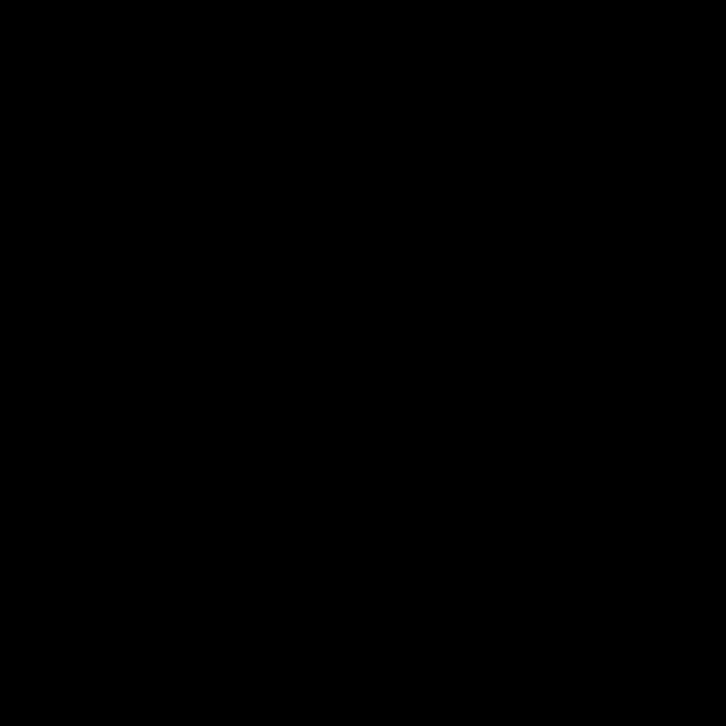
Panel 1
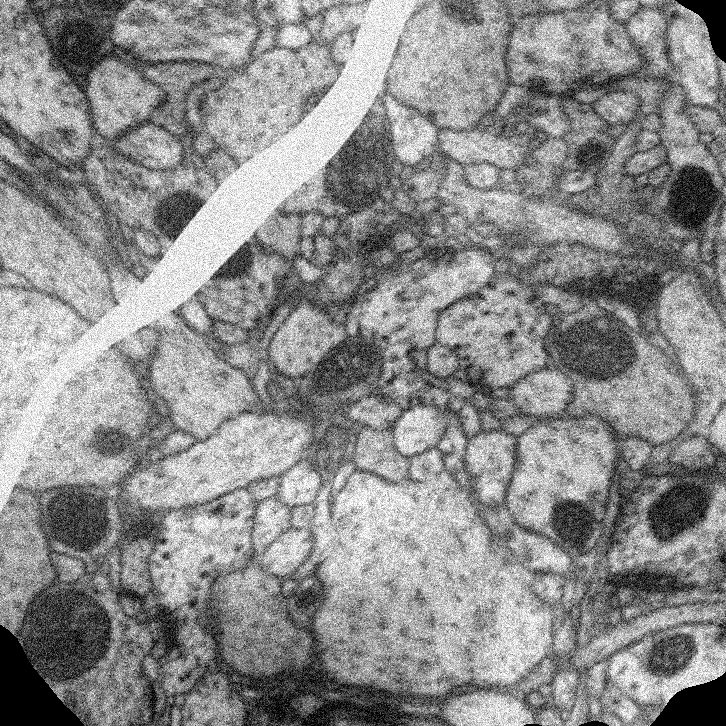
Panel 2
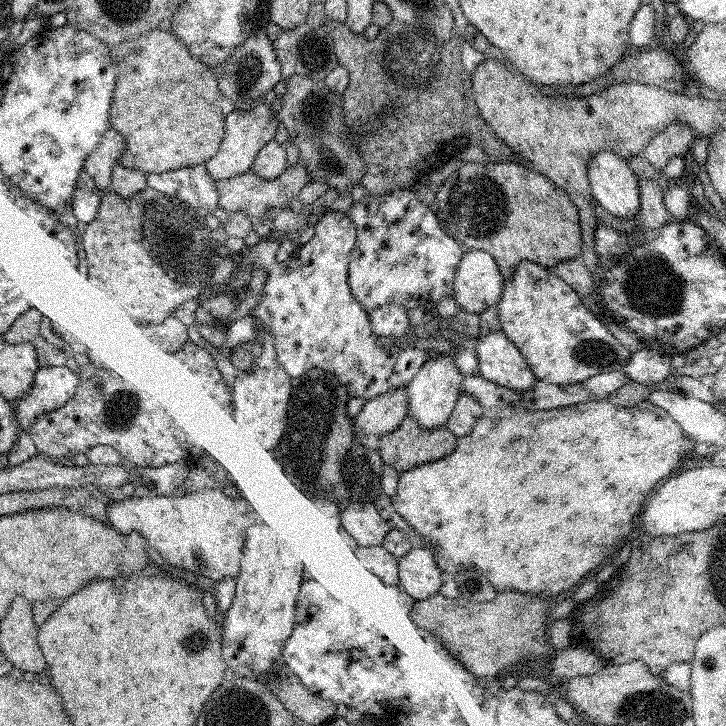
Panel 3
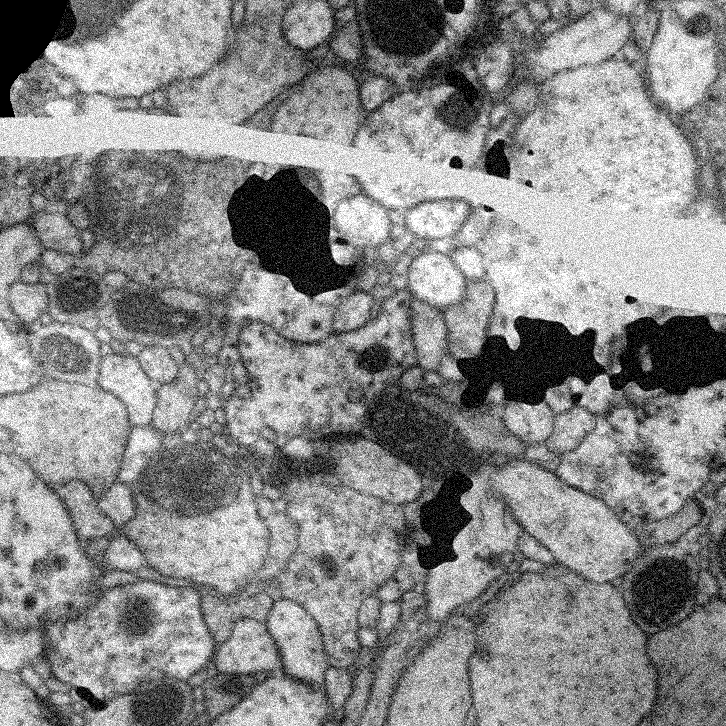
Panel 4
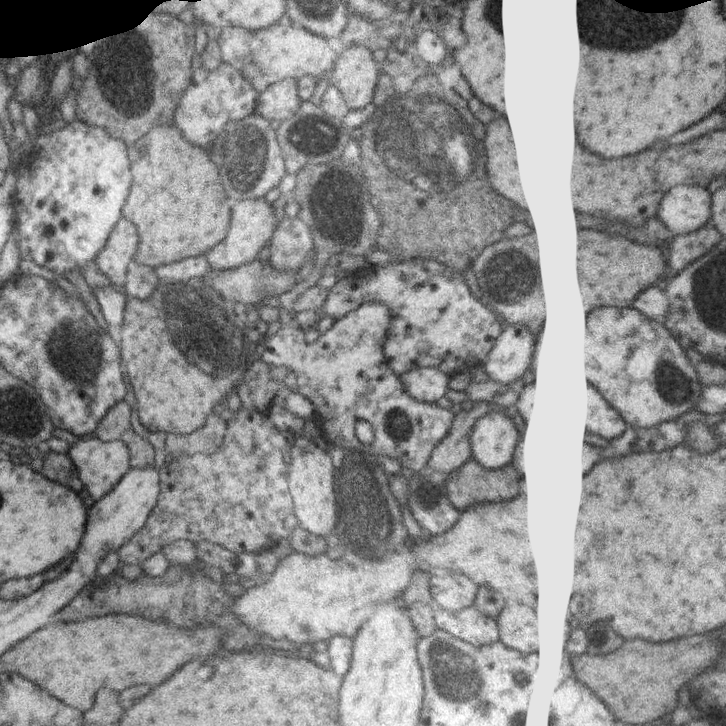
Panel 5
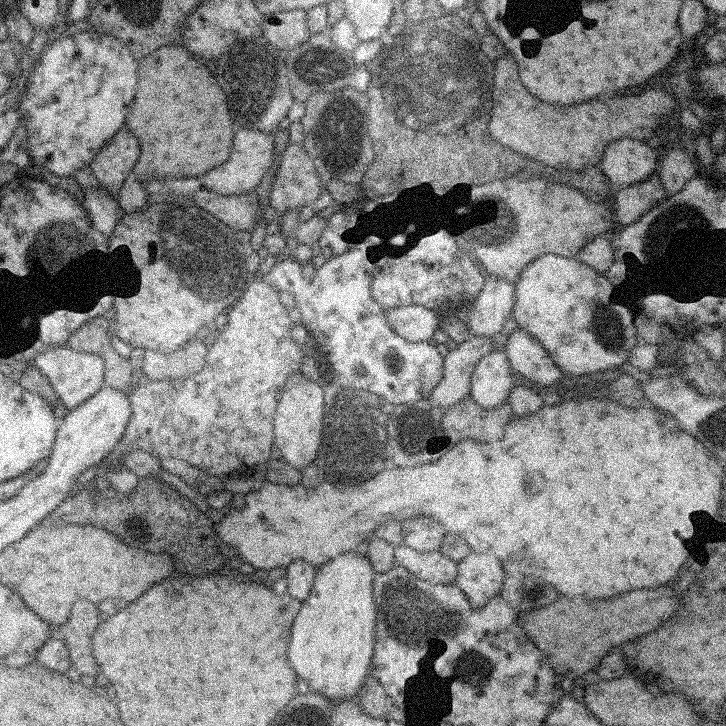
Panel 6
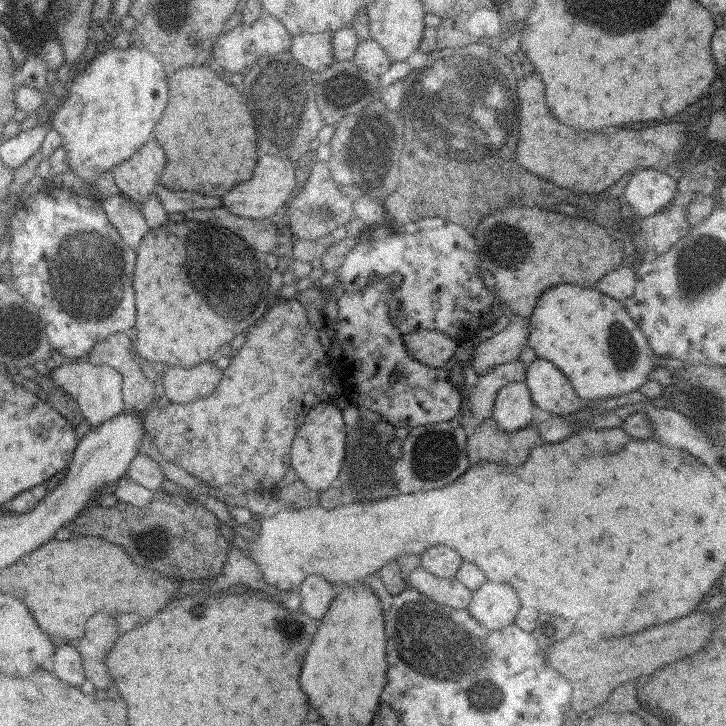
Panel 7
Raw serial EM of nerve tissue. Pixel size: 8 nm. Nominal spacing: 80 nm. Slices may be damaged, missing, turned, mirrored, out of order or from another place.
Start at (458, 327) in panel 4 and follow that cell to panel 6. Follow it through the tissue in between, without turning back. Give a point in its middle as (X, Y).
(467, 420)

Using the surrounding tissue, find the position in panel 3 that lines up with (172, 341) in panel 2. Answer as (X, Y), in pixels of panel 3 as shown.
(154, 521)

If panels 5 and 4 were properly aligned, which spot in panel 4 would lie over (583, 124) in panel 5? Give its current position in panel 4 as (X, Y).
(177, 72)

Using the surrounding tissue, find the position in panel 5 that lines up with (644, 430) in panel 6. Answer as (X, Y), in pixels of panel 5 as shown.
(708, 472)

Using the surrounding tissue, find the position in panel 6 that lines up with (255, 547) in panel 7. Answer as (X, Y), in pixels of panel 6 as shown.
(241, 526)

